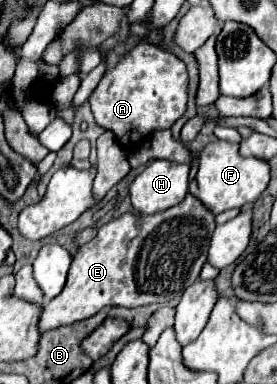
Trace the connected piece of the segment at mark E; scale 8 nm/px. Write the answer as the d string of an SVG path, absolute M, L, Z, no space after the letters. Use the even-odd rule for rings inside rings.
M187 194L183 202L179 202L177 206L165 212L155 212L149 216L125 212L113 218L111 222L99 226L97 236L91 242L79 246L77 254L73 256L73 264L69 268L69 276L63 292L43 306L39 330L45 332L65 324L87 320L105 306L135 308L135 306L153 304L153 302L167 304L171 300L179 300L181 294L199 278L199 272L207 262L207 248L209 248L213 230L215 230L215 214L207 210L203 202L193 198L191 194Z

